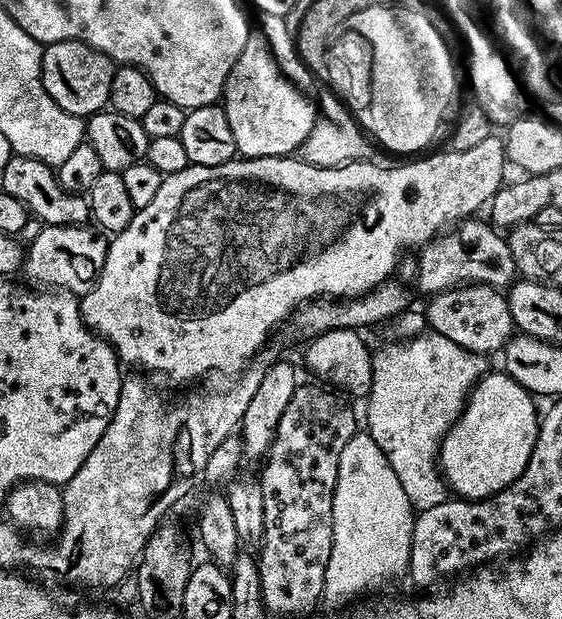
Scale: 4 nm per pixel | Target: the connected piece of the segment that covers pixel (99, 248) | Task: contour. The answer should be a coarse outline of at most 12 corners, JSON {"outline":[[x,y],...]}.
{"outline":[[48,224],[24,252],[25,283],[89,292],[107,237],[86,224]]}

